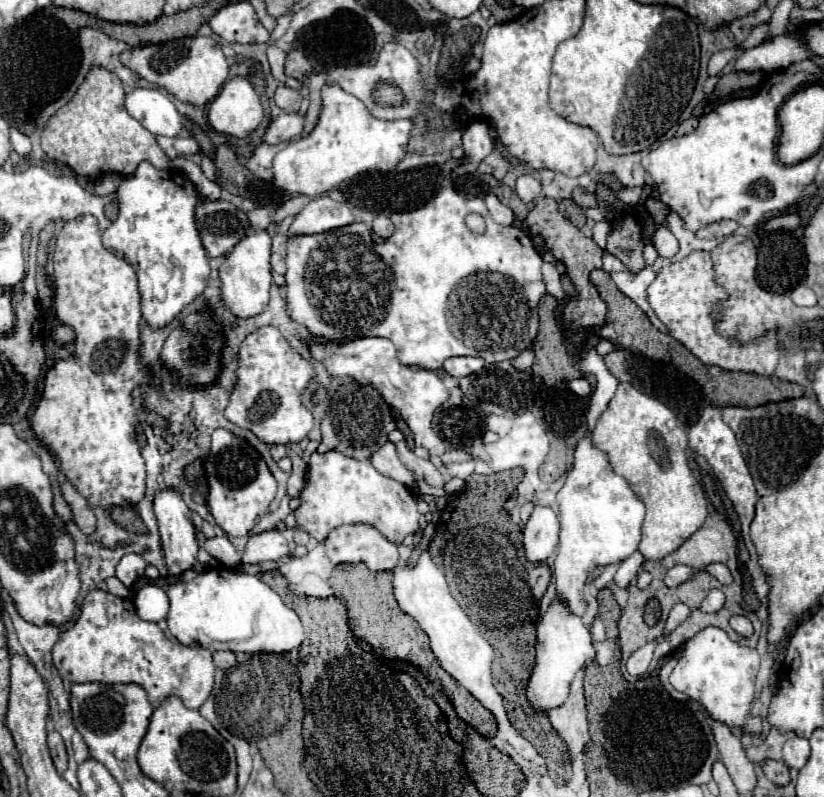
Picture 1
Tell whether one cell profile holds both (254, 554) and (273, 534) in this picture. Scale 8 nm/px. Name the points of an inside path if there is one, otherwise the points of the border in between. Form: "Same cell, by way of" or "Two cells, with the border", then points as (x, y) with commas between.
Same cell, by way of (260, 542)

